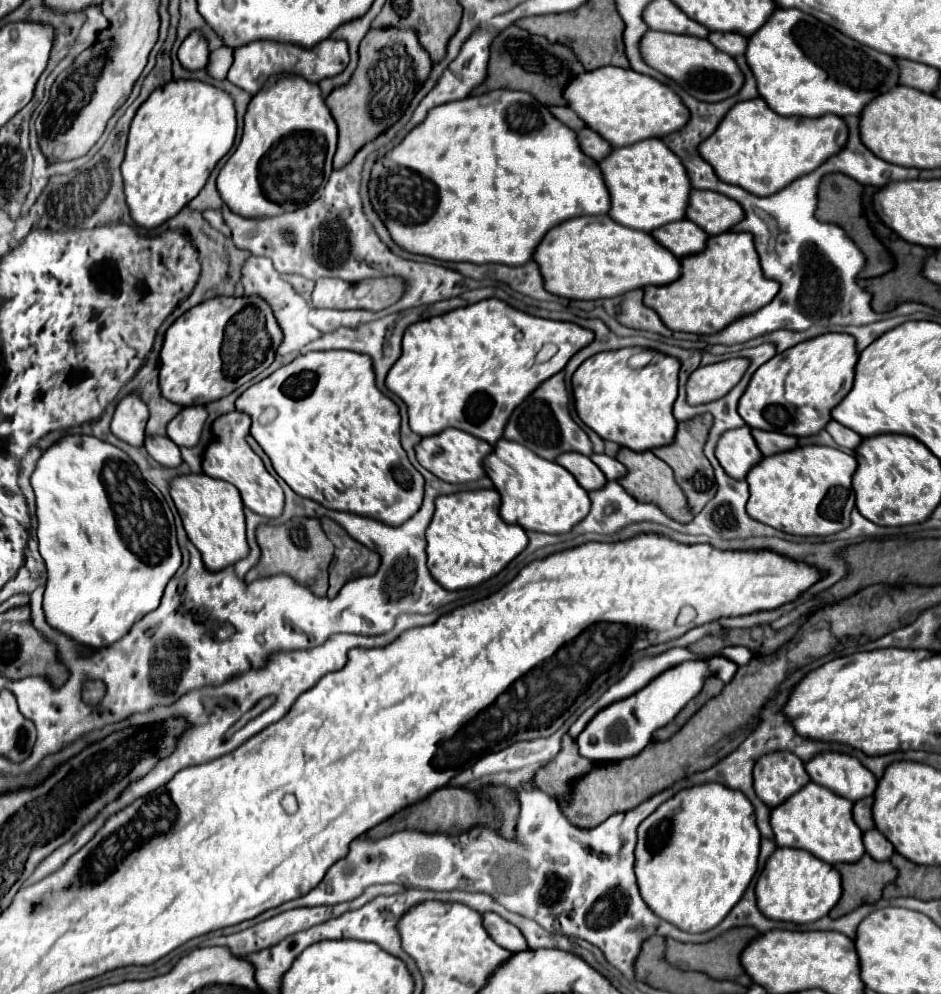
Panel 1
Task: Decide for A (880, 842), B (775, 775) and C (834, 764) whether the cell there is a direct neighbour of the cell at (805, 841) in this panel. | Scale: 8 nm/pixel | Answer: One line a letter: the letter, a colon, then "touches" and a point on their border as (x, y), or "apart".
A: touches (864, 843)
B: touches (790, 797)
C: touches (833, 792)

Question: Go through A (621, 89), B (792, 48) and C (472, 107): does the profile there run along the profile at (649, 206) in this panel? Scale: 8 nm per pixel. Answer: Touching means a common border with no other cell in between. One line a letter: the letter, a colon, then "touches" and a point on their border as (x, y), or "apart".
A: touches (638, 142)
B: apart
C: touches (606, 186)

